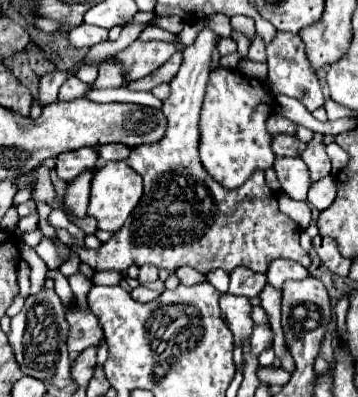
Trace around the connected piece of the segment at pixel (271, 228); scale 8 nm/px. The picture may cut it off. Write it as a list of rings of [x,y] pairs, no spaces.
[[[205,27],[201,29],[197,41],[183,51],[183,65],[177,73],[177,77],[169,83],[171,95],[163,101],[163,115],[167,117],[167,131],[161,141],[155,145],[139,145],[133,147],[127,163],[143,177],[143,197],[139,199],[137,207],[133,209],[129,221],[125,227],[121,227],[107,243],[103,243],[99,249],[77,249],[81,261],[91,265],[95,271],[127,271],[131,265],[145,265],[153,263],[159,269],[175,271],[183,265],[189,265],[201,273],[209,273],[213,269],[223,269],[231,273],[235,267],[243,265],[257,273],[265,273],[269,263],[273,259],[291,259],[301,263],[303,267],[311,265],[311,259],[307,251],[299,245],[299,231],[297,223],[283,215],[277,205],[277,195],[267,187],[265,173],[257,171],[241,189],[225,189],[223,185],[217,185],[209,173],[205,173],[201,159],[199,159],[199,109],[205,95],[207,77],[211,71],[211,53],[215,49],[215,33]]]

